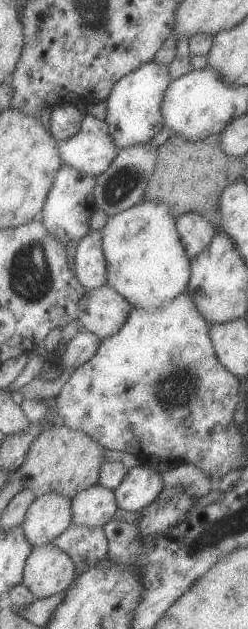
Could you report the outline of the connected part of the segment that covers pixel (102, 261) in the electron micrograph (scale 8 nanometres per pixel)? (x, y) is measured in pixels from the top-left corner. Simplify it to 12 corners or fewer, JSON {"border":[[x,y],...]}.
{"border":[[103,230],[79,243],[76,273],[89,290],[109,284]]}

